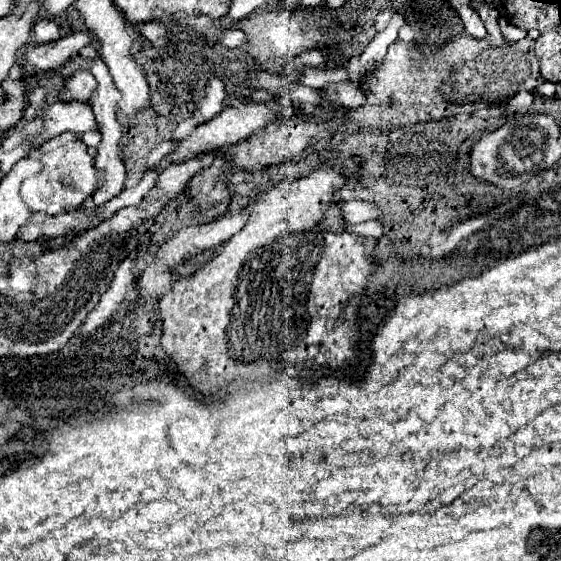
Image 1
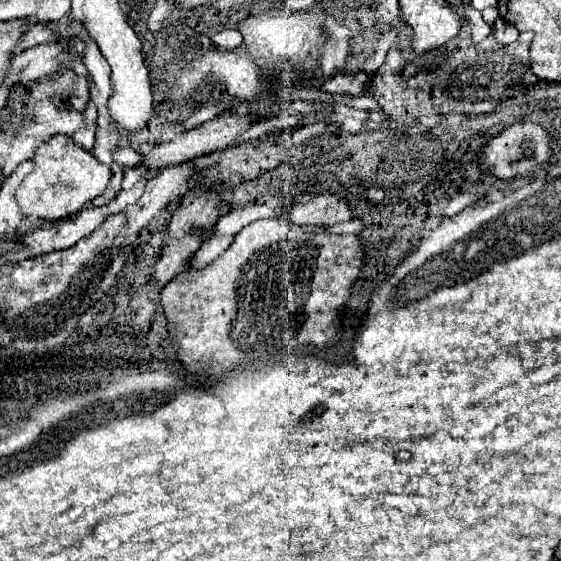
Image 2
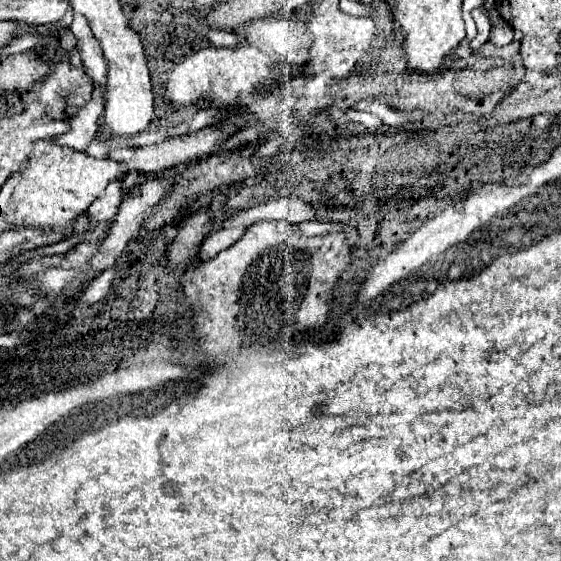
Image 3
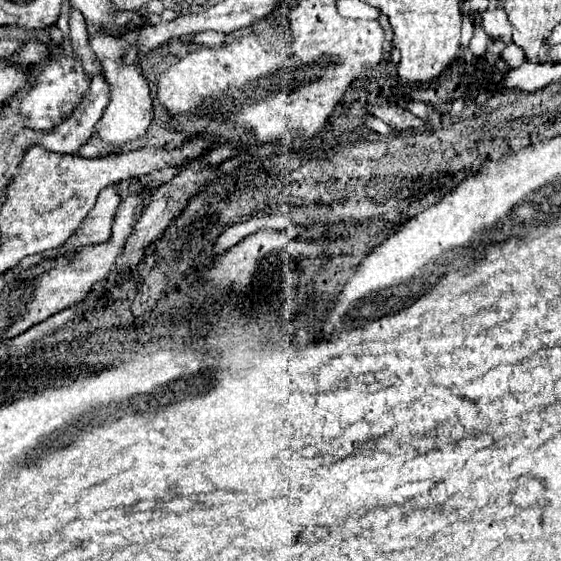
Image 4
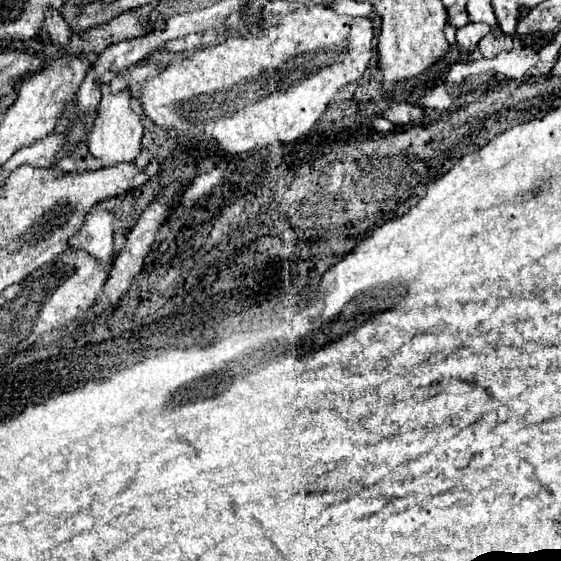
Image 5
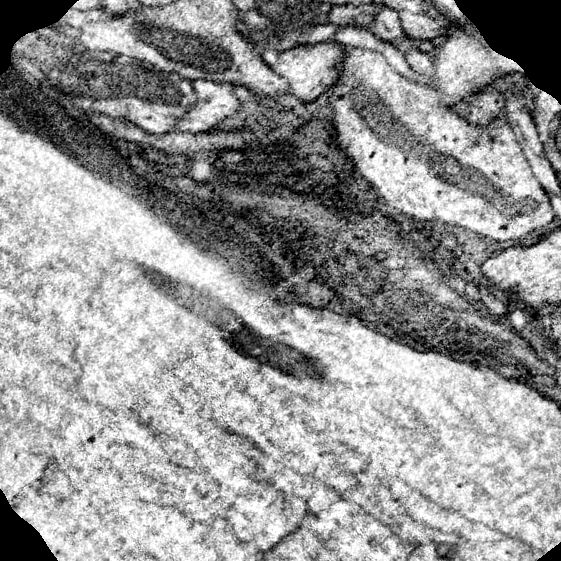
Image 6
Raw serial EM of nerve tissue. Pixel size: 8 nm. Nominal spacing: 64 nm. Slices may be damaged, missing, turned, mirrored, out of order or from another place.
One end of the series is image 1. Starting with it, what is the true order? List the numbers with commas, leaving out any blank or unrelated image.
1, 2, 3, 4, 5, 6

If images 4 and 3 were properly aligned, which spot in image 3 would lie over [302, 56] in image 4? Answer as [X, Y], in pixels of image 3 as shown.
[304, 56]

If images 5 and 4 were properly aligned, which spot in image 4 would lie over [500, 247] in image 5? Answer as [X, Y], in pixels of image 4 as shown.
[502, 262]

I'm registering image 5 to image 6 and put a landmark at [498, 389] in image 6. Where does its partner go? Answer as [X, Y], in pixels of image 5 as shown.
[490, 158]

